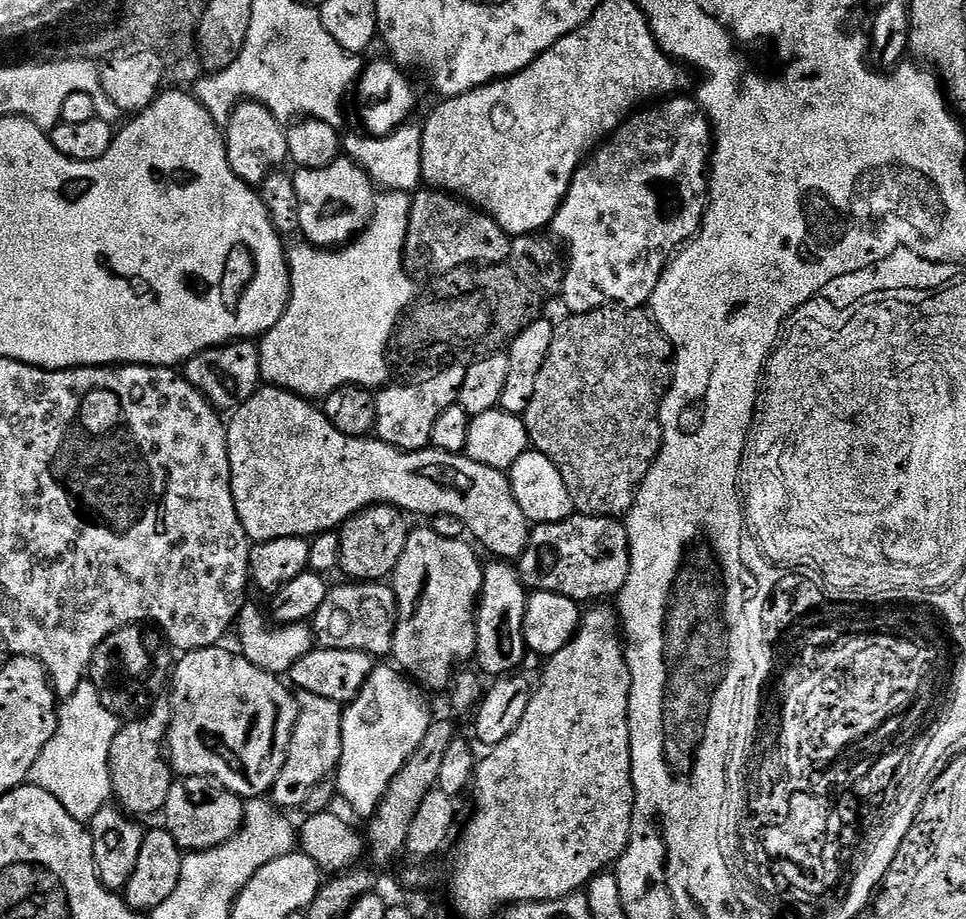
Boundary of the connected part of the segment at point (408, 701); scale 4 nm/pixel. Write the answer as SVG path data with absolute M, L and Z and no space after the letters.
M373 667L362 690L343 709L340 721L344 750L334 783L339 799L344 799L363 818L370 818L376 813L392 780L414 750L418 750L422 738L426 738L430 723L425 693L399 669L392 668Z

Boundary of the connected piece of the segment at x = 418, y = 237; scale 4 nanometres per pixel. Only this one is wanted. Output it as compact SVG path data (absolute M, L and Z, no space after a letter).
M420 190L412 196L412 214L408 223L409 257L420 255L429 260L437 273L453 272L465 266L503 264L512 253L513 237L479 208L439 190Z

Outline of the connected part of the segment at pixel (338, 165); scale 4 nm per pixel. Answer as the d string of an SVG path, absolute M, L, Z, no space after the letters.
M341 158L330 162L330 166L296 168L291 177L294 190L298 190L300 232L307 243L336 250L361 235L371 222L378 192L372 177L355 160Z

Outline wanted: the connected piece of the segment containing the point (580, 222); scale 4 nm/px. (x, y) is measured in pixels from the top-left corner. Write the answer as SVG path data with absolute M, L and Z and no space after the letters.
M680 98L661 103L664 104L661 108L648 106L633 111L576 169L566 198L550 225L551 235L561 245L568 244L562 297L569 313L605 306L647 305L665 268L699 232L710 195L708 181L714 133L708 117L693 101L692 105L688 100L676 99Z

